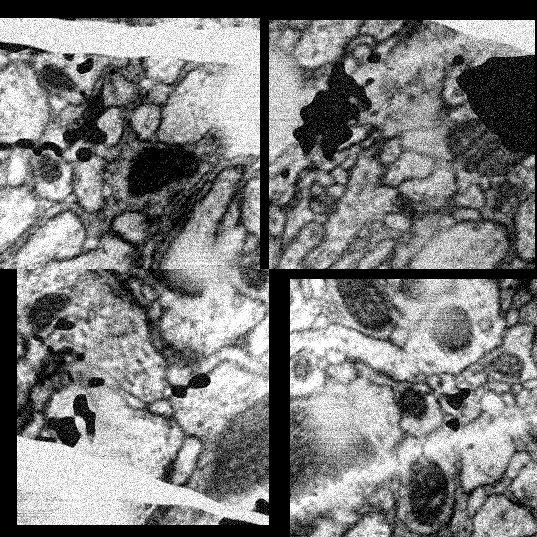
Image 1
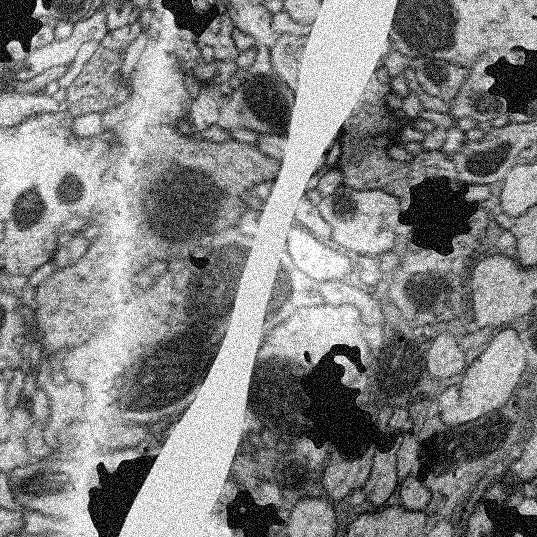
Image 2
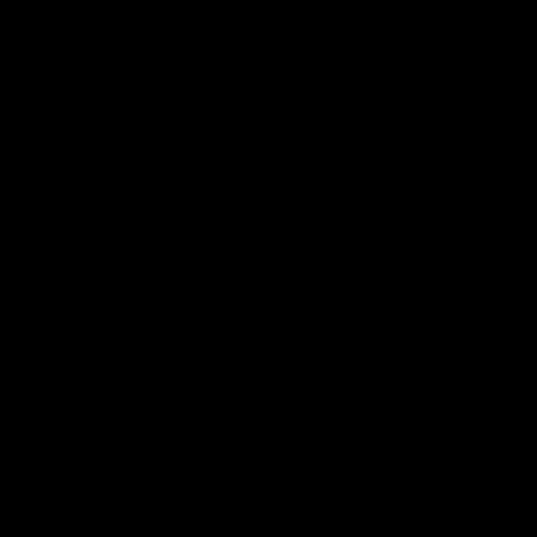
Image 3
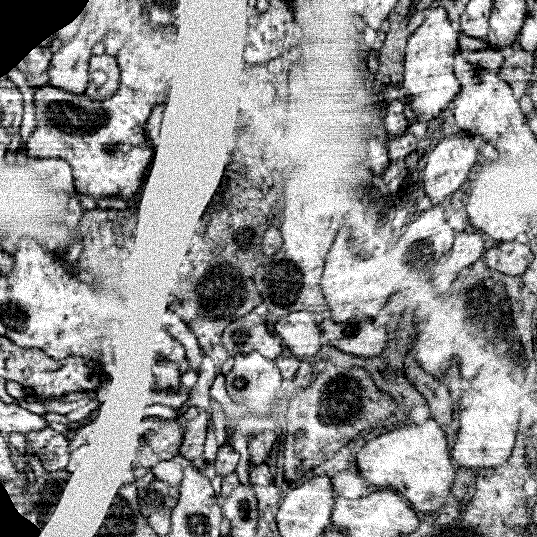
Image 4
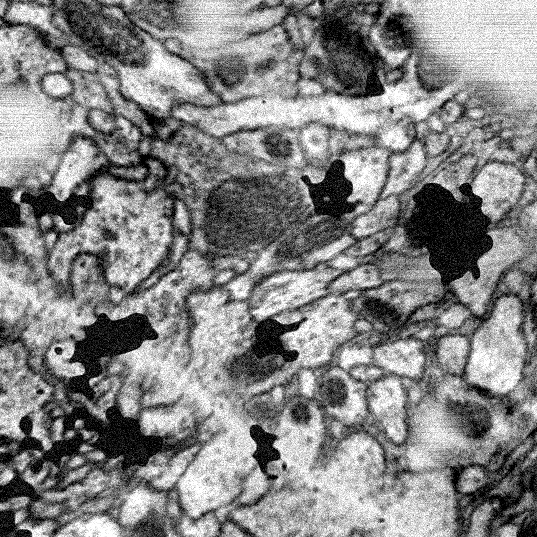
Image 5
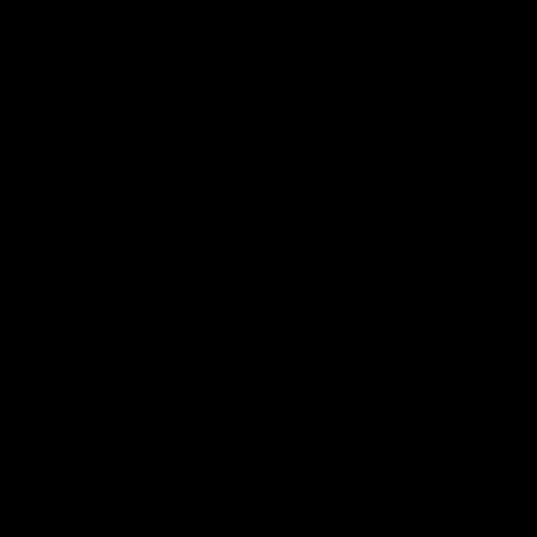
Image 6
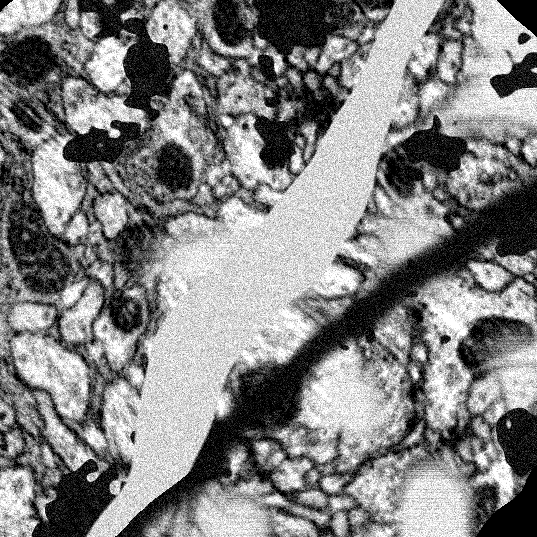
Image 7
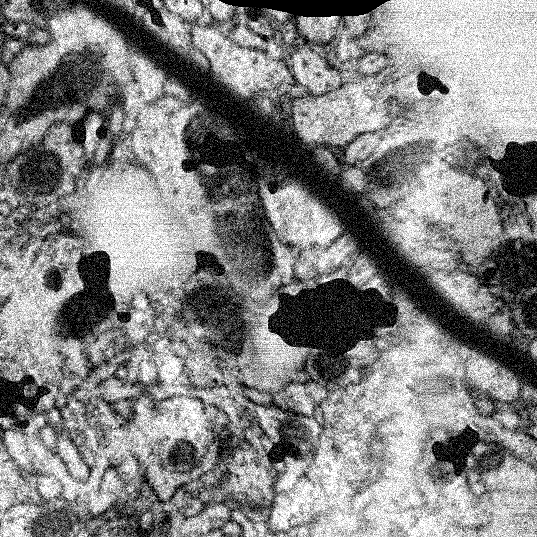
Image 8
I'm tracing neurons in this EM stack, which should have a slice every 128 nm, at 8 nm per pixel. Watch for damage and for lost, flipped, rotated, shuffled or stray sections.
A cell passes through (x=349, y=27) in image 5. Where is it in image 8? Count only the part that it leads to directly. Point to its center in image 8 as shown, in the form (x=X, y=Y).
(x=348, y=455)

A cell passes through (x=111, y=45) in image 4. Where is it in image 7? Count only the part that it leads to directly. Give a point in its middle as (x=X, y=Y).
(x=478, y=427)

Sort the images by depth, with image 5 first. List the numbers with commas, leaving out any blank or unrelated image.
5, 1, 4, 7, 2, 8

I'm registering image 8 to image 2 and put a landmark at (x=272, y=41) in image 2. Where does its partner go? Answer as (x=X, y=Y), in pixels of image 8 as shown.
(x=307, y=497)

